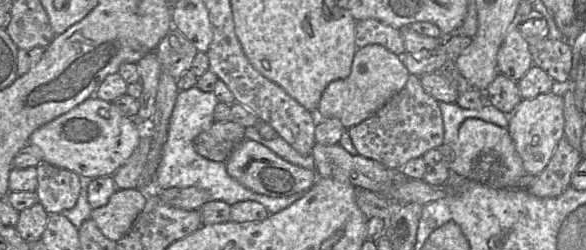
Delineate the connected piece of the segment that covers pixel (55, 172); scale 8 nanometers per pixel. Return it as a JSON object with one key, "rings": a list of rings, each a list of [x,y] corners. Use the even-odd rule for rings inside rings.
{"rings":[[[42,161],[37,166],[38,201],[48,213],[61,213],[76,204],[82,178],[71,170]]]}

